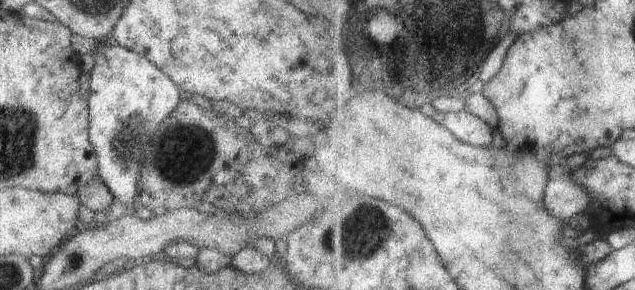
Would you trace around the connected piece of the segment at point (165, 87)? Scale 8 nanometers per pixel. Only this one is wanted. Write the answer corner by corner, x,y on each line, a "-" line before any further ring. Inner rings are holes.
99,43
95,66
90,72
88,107
88,138
95,148
97,172
111,195
127,211
137,203
137,191
143,156
149,140
179,104
179,90
175,84
147,58
119,44
106,46

